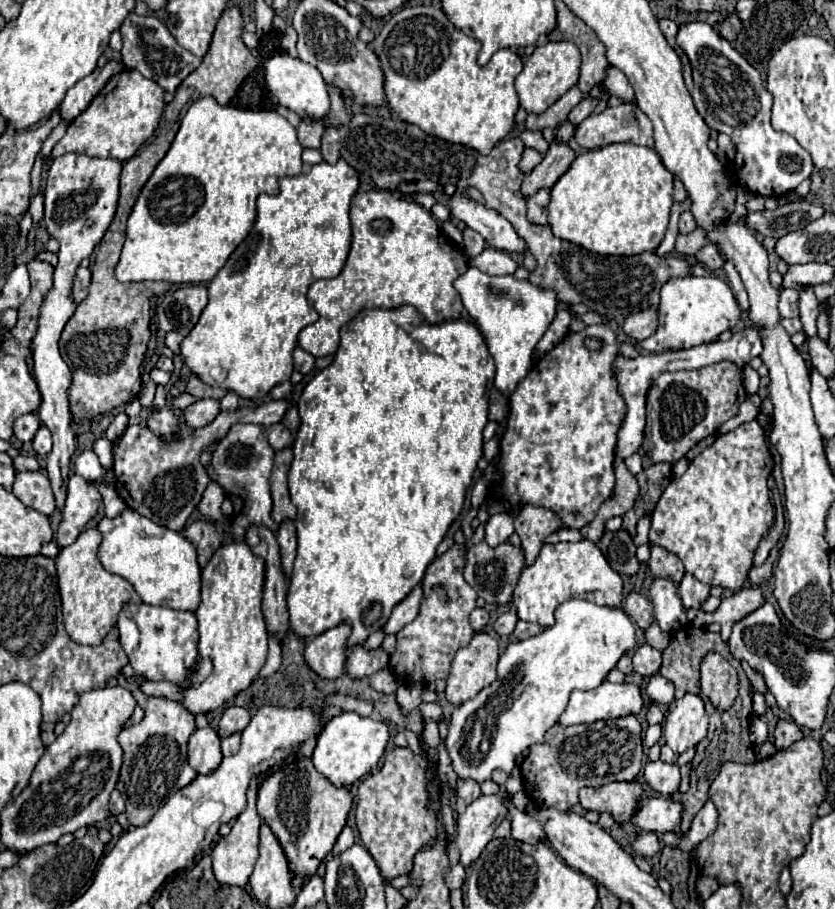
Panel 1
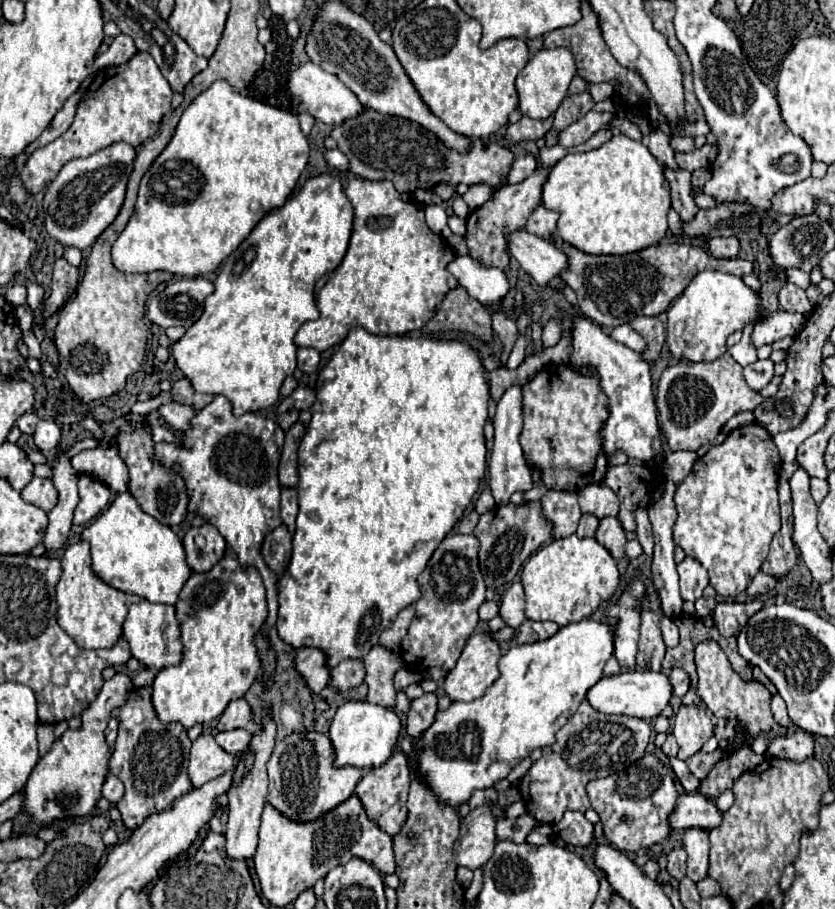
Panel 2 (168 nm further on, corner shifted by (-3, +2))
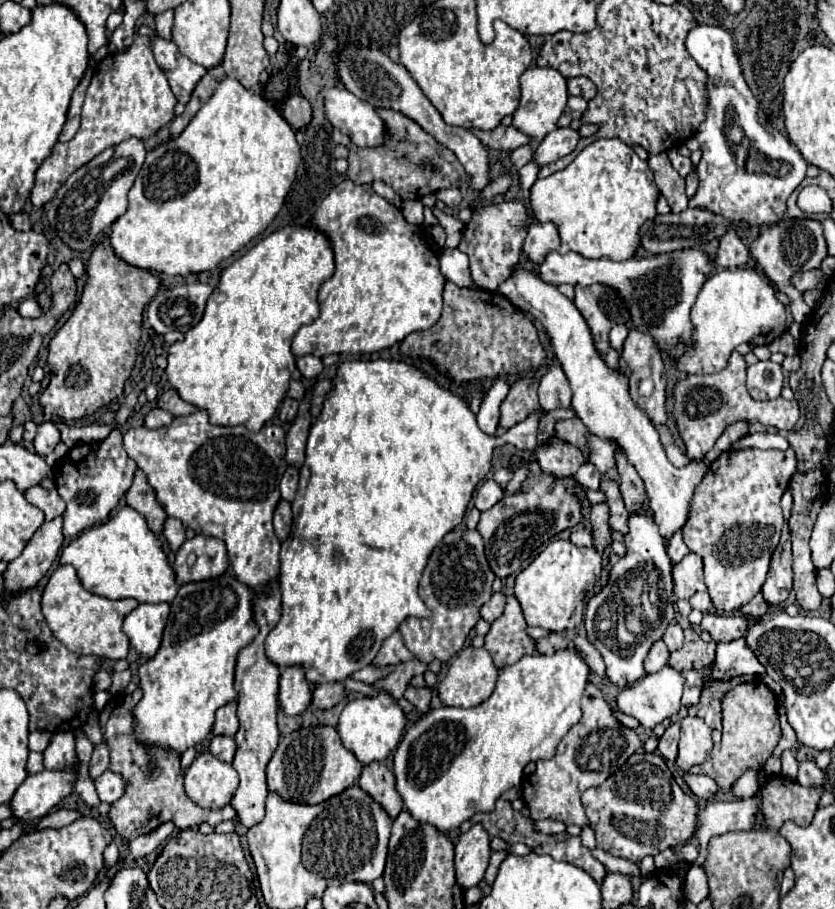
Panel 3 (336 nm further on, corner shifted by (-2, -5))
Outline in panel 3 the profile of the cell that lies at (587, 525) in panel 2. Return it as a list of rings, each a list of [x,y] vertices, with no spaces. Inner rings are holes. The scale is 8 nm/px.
[[[576,529],[576,531],[572,531],[570,541],[572,541],[574,545],[582,545],[582,547],[593,546],[593,538],[588,529]]]

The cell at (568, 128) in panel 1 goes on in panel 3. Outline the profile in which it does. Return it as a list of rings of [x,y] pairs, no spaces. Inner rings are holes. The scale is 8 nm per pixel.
[[[530,161],[519,170],[519,184],[523,191],[529,191],[538,178],[539,165],[535,161]]]

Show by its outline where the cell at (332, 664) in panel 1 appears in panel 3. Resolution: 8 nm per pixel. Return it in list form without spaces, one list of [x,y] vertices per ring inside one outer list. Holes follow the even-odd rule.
[[[286,667],[280,671],[278,703],[284,715],[300,715],[308,709],[312,699],[312,685],[304,677],[302,667]]]

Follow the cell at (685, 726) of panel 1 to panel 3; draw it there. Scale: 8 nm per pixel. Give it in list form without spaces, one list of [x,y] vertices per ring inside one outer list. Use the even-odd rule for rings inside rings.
[[[684,717],[680,731],[680,745],[676,765],[688,771],[694,765],[708,761],[712,751],[712,729],[700,717]]]

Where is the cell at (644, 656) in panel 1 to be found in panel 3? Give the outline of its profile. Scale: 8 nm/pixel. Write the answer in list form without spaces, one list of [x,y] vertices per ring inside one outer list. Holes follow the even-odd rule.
[[[658,641],[652,645],[646,661],[644,661],[644,667],[646,667],[646,673],[656,673],[660,671],[666,663],[668,663],[668,657],[670,657],[670,651],[668,647],[664,645],[664,641]]]

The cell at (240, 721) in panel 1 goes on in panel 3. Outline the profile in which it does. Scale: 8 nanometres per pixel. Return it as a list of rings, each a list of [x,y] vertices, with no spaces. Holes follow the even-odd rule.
[[[230,701],[226,705],[222,705],[216,711],[216,721],[212,727],[214,735],[228,735],[234,737],[238,731],[238,717],[236,717],[236,701]]]

